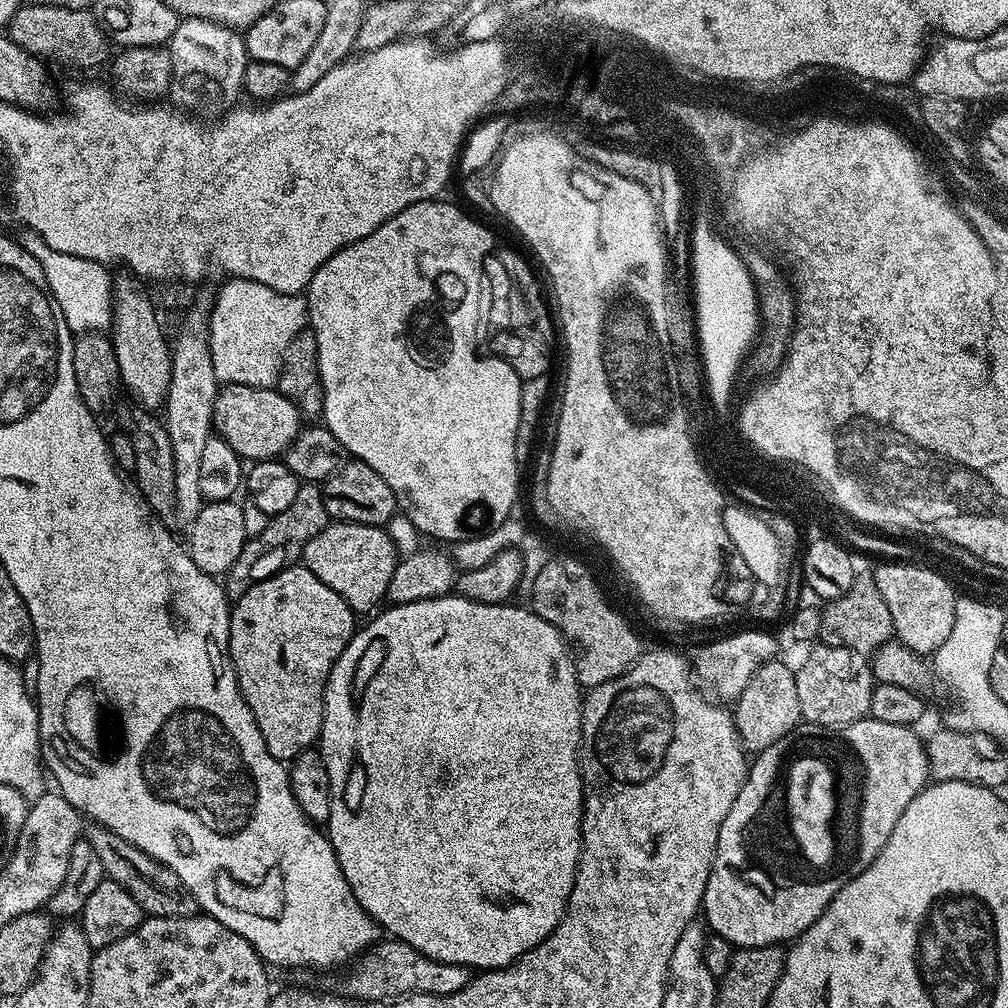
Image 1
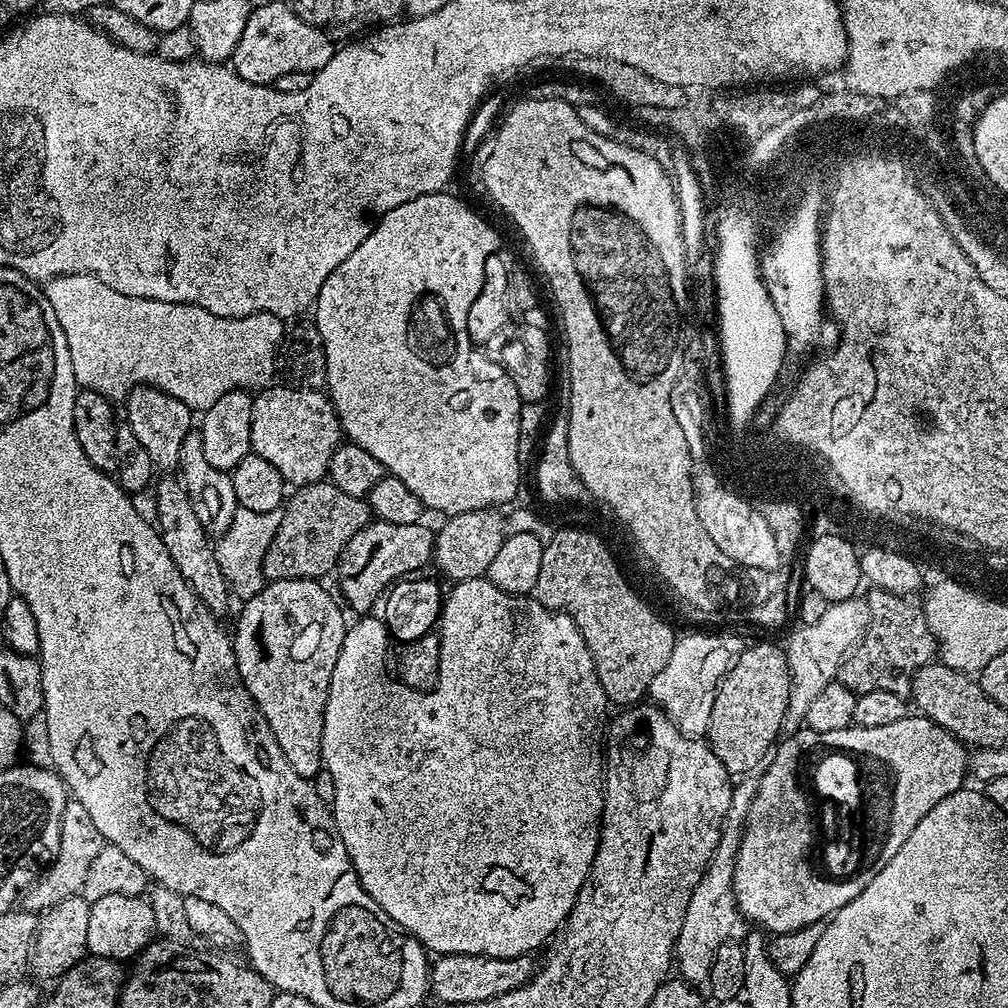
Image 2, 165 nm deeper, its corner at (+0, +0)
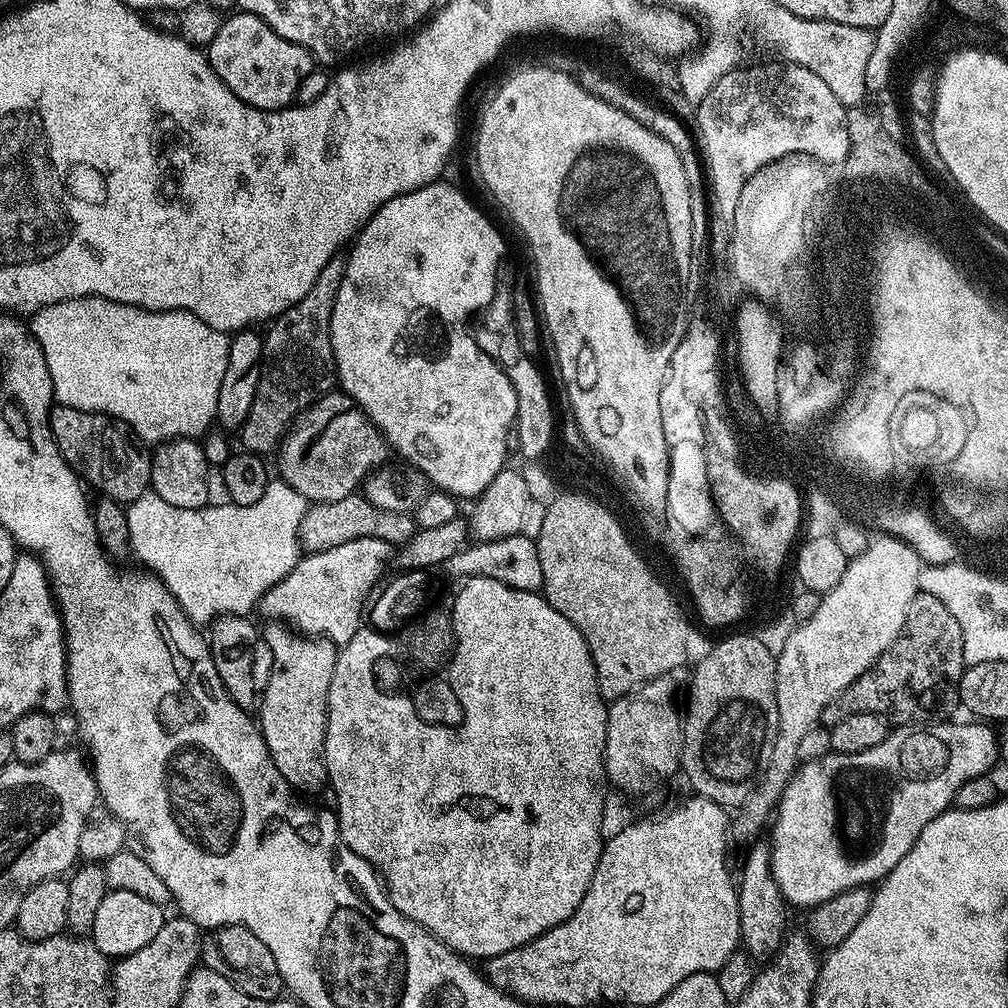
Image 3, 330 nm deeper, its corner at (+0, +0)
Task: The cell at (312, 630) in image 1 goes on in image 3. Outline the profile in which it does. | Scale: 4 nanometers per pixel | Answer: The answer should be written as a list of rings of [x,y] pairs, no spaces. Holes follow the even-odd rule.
[[[279,622],[269,623],[267,627],[264,640],[272,651],[272,673],[268,681],[262,684],[262,695],[258,700],[258,727],[270,750],[270,758],[274,758],[274,766],[278,766],[278,774],[282,774],[282,778],[286,778],[286,782],[297,793],[319,794],[328,784],[328,771],[324,765],[324,739],[328,721],[328,695],[330,682],[334,678],[338,648],[331,640],[297,634]]]

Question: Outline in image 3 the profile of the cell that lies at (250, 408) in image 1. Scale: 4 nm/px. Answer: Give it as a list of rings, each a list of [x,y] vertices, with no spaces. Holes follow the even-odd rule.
[[[340,390],[325,392],[293,420],[291,428],[284,433],[278,445],[279,452],[279,475],[282,480],[312,504],[338,502],[338,498],[353,495],[363,485],[369,473],[383,465],[389,459],[387,456],[390,456],[388,442],[383,434],[372,425],[361,408]]]

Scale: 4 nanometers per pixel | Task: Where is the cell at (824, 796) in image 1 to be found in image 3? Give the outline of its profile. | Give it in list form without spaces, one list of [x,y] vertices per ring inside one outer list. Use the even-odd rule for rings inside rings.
[[[913,722],[907,726],[896,726],[888,733],[888,737],[878,746],[870,746],[870,750],[858,750],[857,752],[827,752],[825,756],[819,756],[813,760],[803,761],[792,774],[783,794],[780,795],[778,811],[771,825],[772,836],[772,869],[774,870],[774,882],[778,882],[778,890],[782,890],[785,901],[789,905],[797,904],[800,908],[811,910],[816,905],[834,898],[851,888],[863,888],[875,885],[888,875],[888,871],[912,849],[918,834],[934,818],[949,811],[956,799],[956,792],[963,783],[972,778],[987,776],[993,770],[992,767],[1000,760],[1000,738],[995,727],[984,722],[972,722],[976,724],[944,724],[948,722]]]

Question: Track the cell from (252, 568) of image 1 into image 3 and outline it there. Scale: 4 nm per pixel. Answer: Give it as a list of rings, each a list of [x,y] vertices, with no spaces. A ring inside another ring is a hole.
[[[363,494],[338,498],[338,502],[312,504],[302,518],[299,547],[305,553],[334,550],[342,542],[354,542],[358,538],[378,538],[389,546],[403,546],[418,531],[416,521],[409,513],[382,510],[371,505]]]

